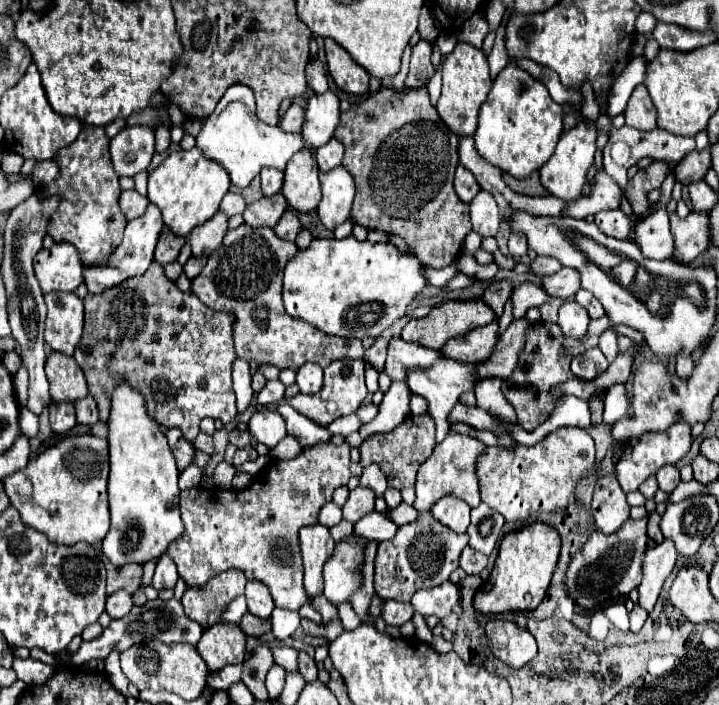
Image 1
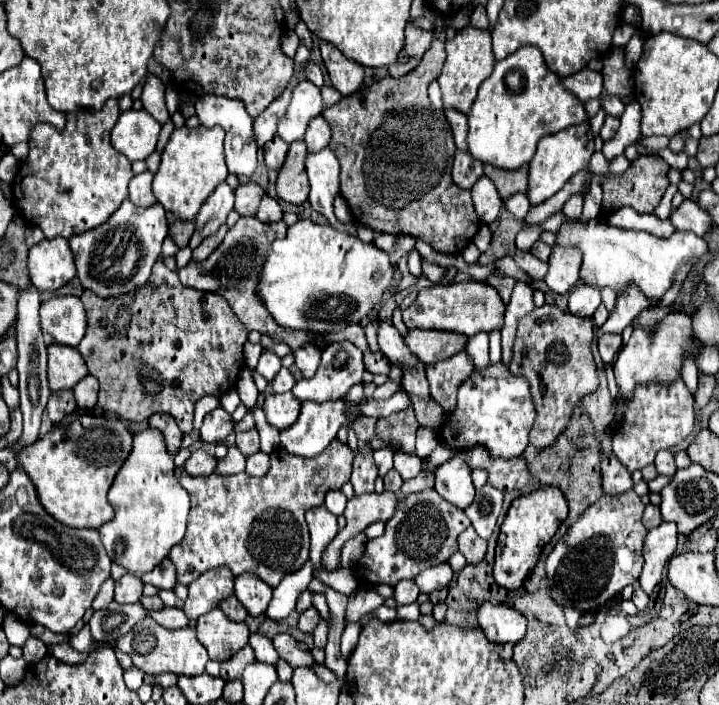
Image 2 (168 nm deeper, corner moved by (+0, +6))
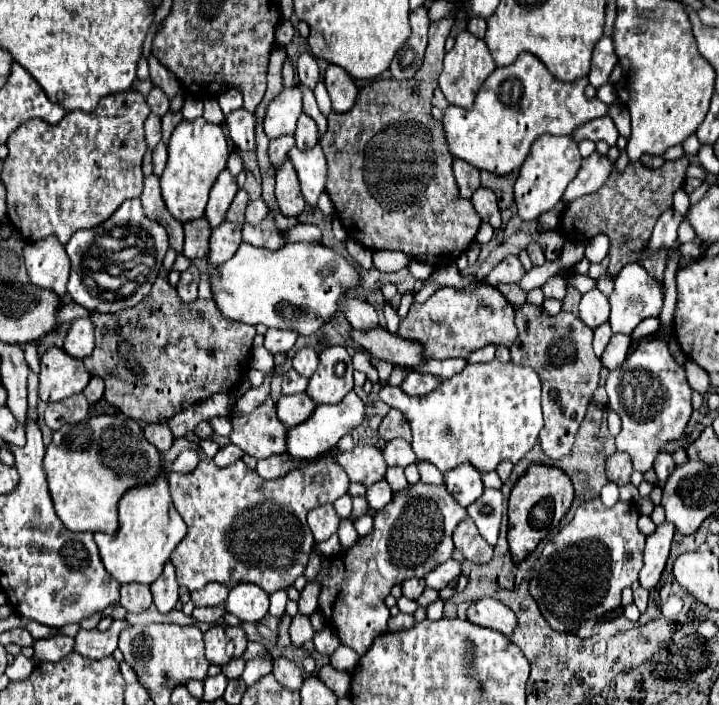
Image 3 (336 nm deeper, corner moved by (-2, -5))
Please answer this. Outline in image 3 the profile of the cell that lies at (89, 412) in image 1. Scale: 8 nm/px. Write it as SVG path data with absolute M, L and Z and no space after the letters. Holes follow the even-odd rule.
M93 377L93 379L89 381L89 385L85 387L83 395L87 397L87 401L89 401L91 405L93 405L93 403L97 403L97 401L101 401L101 397L103 397L103 387L105 387L103 379L97 379L97 377Z

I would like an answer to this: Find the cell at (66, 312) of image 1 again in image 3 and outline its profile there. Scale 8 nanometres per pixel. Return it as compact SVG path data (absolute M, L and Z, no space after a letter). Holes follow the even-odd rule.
M87 317L71 321L63 349L77 359L83 359L93 351L93 325Z

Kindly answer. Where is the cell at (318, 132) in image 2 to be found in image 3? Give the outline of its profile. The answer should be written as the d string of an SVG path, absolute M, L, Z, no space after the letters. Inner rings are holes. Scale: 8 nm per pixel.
M305 113L299 119L297 131L295 131L295 139L297 139L297 149L301 149L301 151L311 149L311 147L315 147L319 143L317 123L311 117L307 117Z

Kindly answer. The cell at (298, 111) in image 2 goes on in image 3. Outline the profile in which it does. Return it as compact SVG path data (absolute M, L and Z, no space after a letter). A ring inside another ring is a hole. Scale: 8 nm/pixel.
M299 87L283 89L277 99L271 101L265 115L265 135L269 139L279 139L285 135L295 135L297 119L303 113L303 93Z

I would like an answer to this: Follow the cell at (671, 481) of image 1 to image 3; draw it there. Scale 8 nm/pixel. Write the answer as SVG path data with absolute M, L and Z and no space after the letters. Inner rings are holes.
M663 451L663 453L655 459L653 469L655 469L655 473L657 473L659 483L665 483L665 481L669 479L669 475L673 473L673 469L675 469L675 461L673 461L673 457L671 457L669 453Z

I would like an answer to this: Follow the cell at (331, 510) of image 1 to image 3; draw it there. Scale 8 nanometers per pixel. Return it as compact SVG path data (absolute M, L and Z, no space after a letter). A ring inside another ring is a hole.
M343 495L341 499L337 499L337 501L333 503L333 507L335 507L335 511L337 511L337 515L339 515L341 519L347 519L347 517L351 515L351 497L349 497L349 495Z

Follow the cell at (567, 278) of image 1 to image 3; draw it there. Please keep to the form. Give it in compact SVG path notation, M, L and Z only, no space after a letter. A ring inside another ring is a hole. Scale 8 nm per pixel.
M509 255L505 257L487 277L489 285L499 285L499 283L519 283L525 275L525 267L521 265L517 255Z

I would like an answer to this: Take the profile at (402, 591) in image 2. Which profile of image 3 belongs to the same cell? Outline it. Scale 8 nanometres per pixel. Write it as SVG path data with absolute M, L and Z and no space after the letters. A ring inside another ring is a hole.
M407 579L401 587L403 587L403 595L405 595L407 599L417 601L419 595L423 593L423 589L425 589L425 581L423 581L423 579Z

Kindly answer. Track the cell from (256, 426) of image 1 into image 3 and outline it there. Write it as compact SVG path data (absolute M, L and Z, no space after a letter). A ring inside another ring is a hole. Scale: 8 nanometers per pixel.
M303 393L303 395L291 395L291 397L281 397L277 401L277 417L279 421L291 429L303 423L315 409L315 403Z

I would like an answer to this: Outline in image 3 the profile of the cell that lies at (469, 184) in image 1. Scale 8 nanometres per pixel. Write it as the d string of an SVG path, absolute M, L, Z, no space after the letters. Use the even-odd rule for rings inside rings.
M455 159L453 173L455 173L455 181L457 181L461 197L471 199L471 195L481 187L481 183L479 183L479 169L473 167L471 163L465 163L463 159Z

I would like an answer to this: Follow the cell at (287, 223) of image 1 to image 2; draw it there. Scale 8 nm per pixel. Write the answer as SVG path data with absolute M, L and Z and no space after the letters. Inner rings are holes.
M265 194L259 208L257 208L255 218L261 220L261 222L279 222L283 218L283 210L281 210L281 206L279 206L279 202L275 198Z

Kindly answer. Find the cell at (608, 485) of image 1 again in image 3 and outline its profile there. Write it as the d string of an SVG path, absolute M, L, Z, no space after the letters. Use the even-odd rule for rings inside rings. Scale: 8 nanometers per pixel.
M613 453L607 459L607 479L617 483L619 487L629 483L631 473L633 473L633 467L631 467L629 455L625 455L625 453Z

